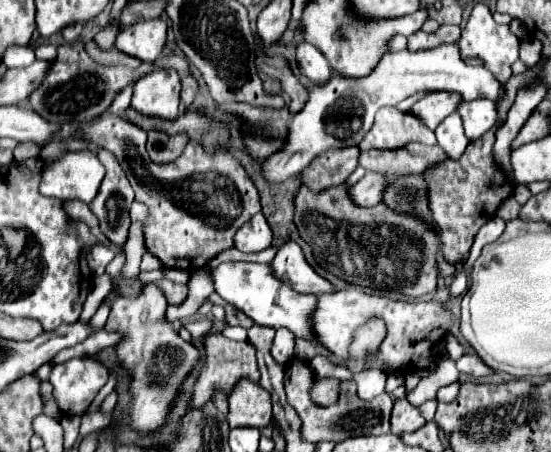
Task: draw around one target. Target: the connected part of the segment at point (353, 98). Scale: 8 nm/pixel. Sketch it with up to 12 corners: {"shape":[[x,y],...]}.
{"shape":[[457,42],[385,54],[369,76],[309,88],[269,184],[359,144],[381,106],[421,90],[497,102]]}

